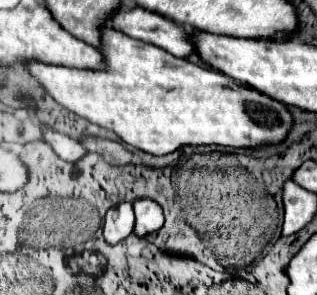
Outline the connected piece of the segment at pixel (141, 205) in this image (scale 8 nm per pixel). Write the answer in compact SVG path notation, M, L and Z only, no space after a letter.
M138 198L134 202L134 212L136 212L134 232L138 236L146 236L150 232L156 232L164 224L164 216L162 216L162 210L160 210L160 204L154 202L152 198Z

